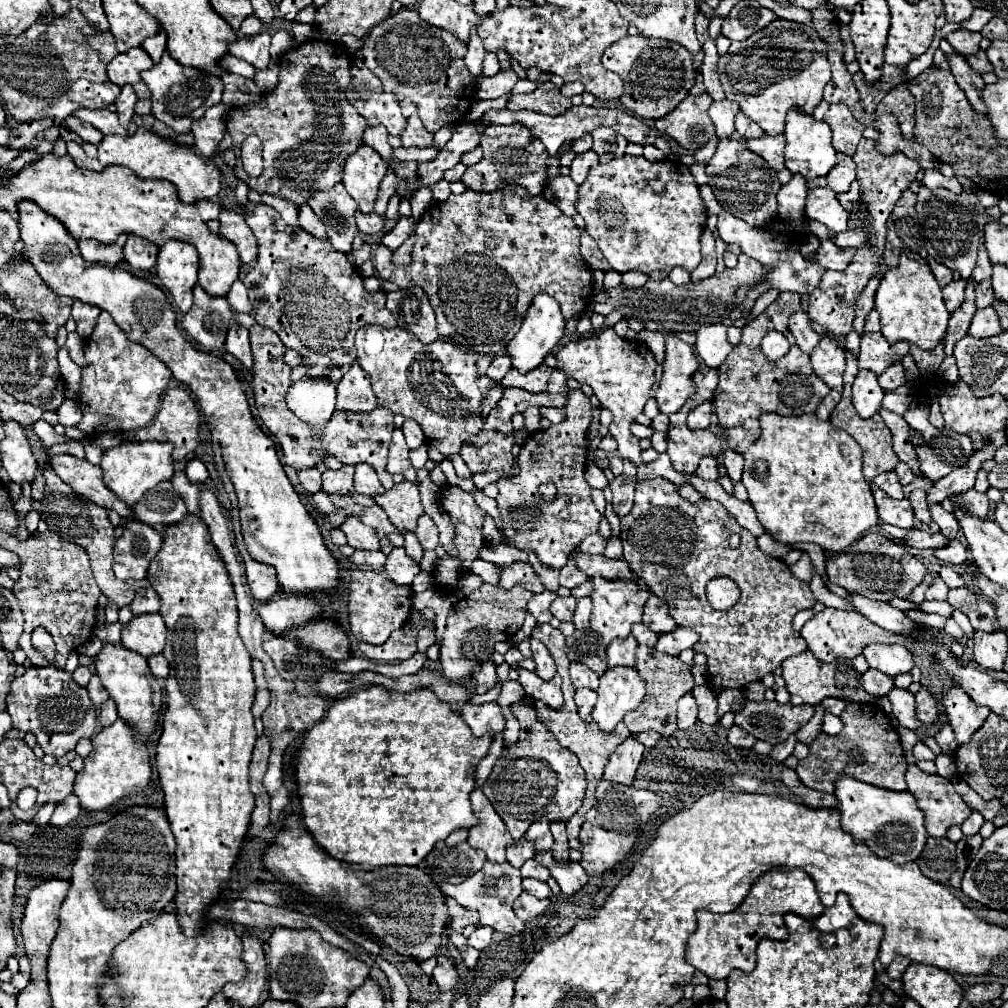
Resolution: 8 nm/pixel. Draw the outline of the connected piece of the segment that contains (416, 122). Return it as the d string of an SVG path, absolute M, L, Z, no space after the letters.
M411 115L407 119L407 127L403 129L403 135L401 135L401 145L403 147L431 147L433 145L433 135L427 133L419 115Z

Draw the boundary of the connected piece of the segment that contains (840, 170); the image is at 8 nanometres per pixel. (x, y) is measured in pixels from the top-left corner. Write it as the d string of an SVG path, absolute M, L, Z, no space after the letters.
M843 153L837 157L837 165L829 171L827 183L835 193L849 191L849 185L855 181L855 161Z

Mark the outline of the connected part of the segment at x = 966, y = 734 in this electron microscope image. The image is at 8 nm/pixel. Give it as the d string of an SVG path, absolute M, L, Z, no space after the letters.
M945 687L941 691L943 695L943 707L949 717L949 725L955 733L955 739L959 745L965 745L971 741L971 735L985 723L987 715L991 713L987 707L977 705L971 697L965 695L961 687Z

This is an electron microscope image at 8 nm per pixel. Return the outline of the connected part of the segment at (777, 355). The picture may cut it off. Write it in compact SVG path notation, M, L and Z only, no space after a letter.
M775 331L765 335L763 343L761 343L761 349L763 349L765 357L769 357L769 359L781 359L783 355L787 355L789 347L791 345L787 343L787 339L781 339L781 333L775 333Z

